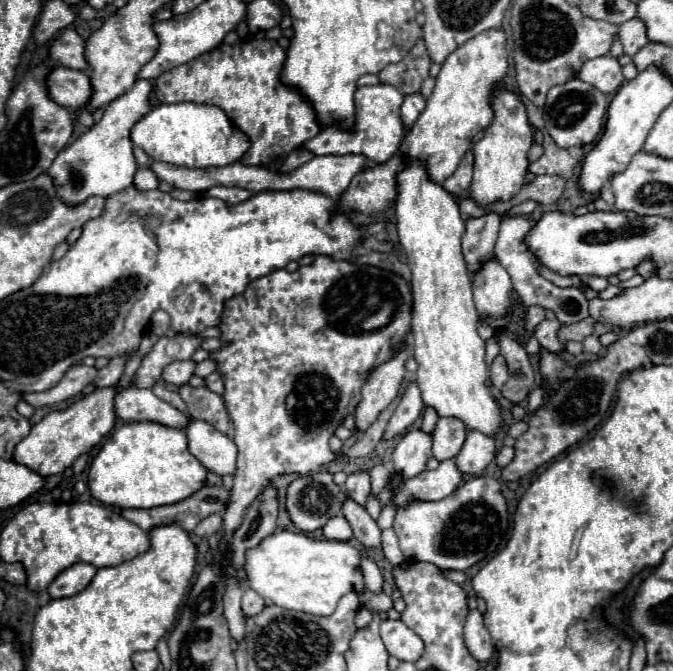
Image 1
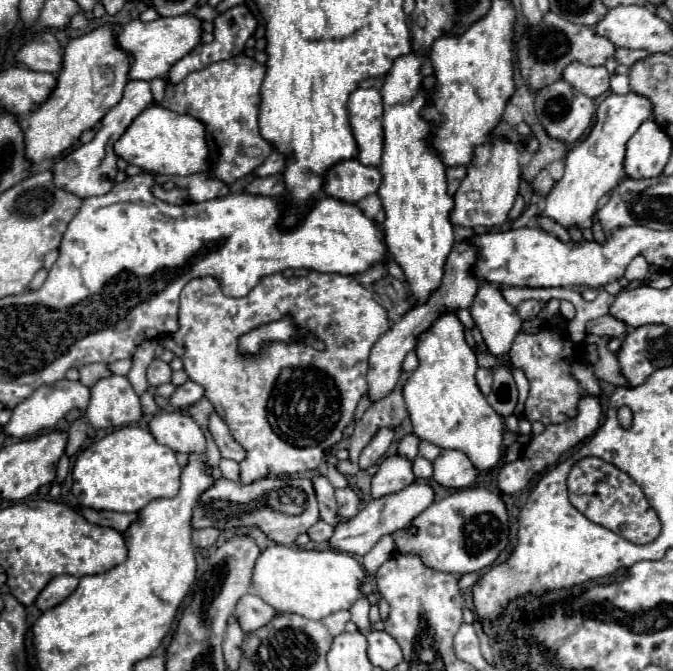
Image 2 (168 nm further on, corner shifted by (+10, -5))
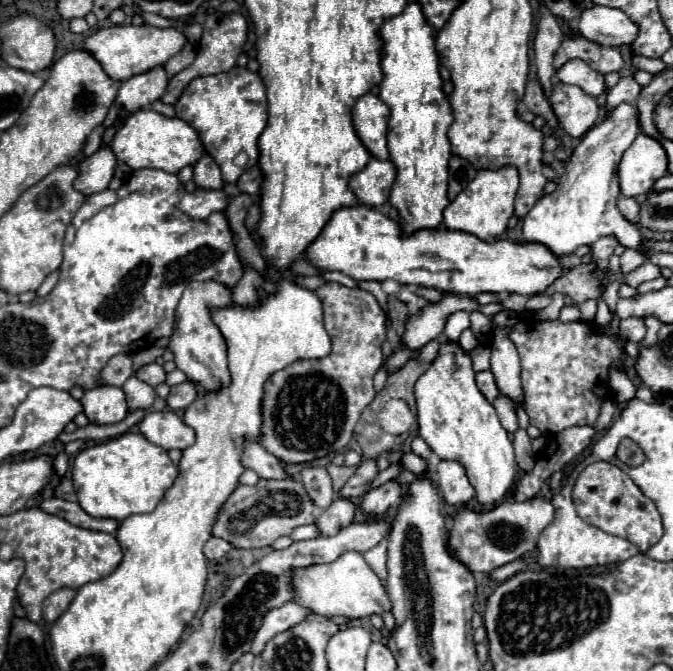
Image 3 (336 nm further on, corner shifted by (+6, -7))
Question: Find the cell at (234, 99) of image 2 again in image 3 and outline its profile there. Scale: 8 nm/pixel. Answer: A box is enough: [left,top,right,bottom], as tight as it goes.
[175,66,267,182]

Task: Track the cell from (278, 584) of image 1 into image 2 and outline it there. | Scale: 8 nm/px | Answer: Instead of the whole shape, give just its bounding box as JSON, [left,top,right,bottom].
[251,544,363,620]

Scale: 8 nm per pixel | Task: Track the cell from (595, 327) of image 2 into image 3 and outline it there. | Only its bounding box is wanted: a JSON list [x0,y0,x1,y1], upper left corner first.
[619,318,645,342]

